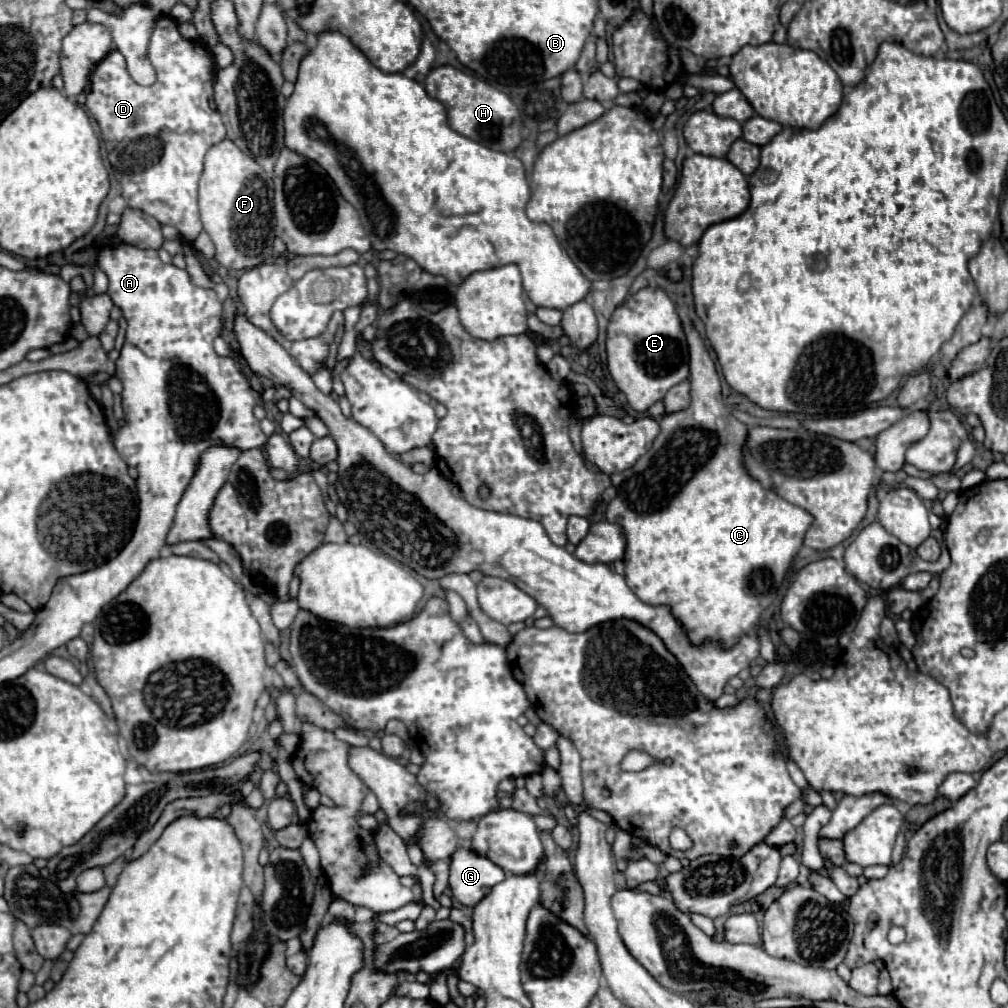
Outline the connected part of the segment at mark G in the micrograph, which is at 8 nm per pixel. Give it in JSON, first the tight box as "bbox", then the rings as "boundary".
{"bbox":[449,849,505,907],"boundary":[[[457,849],[451,857],[449,887],[453,897],[465,907],[475,907],[505,877],[501,867],[469,849]]]}

